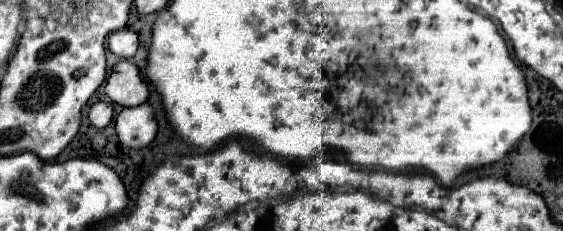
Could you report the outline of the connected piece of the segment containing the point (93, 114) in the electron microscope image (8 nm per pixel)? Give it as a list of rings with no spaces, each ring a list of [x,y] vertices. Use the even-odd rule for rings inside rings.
[[[103,102],[93,104],[91,110],[89,110],[89,122],[91,122],[95,128],[99,128],[99,130],[105,128],[105,126],[111,122],[111,118],[113,118],[113,108],[107,106],[107,104],[103,104]]]

